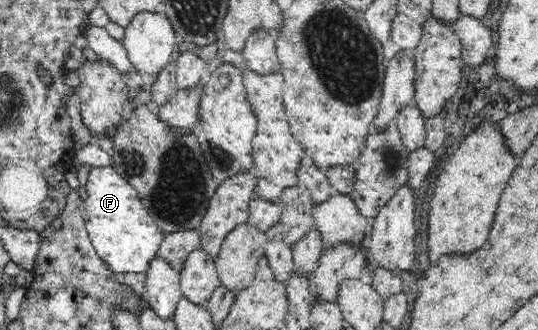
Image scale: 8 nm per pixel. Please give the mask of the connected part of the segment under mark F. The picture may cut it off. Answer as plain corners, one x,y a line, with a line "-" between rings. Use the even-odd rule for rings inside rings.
113,166
94,167
89,172
86,182
86,193
88,197
84,201
85,226
96,253
105,261
108,267
115,273
145,273
150,261
157,256
161,241
165,234
156,225
154,218
142,205
140,196
135,187
128,183

